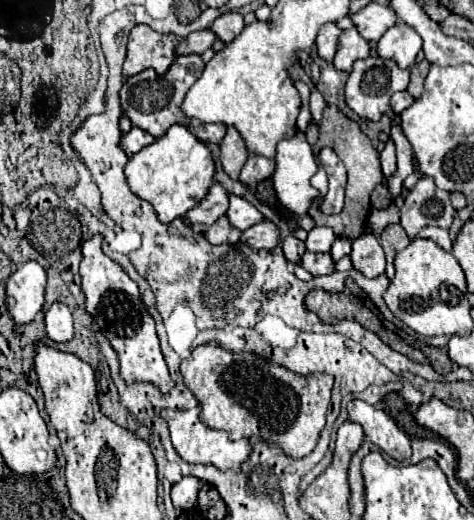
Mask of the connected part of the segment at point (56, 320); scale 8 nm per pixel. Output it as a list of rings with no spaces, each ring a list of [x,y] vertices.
[[[53,302],[53,306],[45,312],[45,324],[51,340],[69,342],[73,338],[73,316],[65,304]]]

